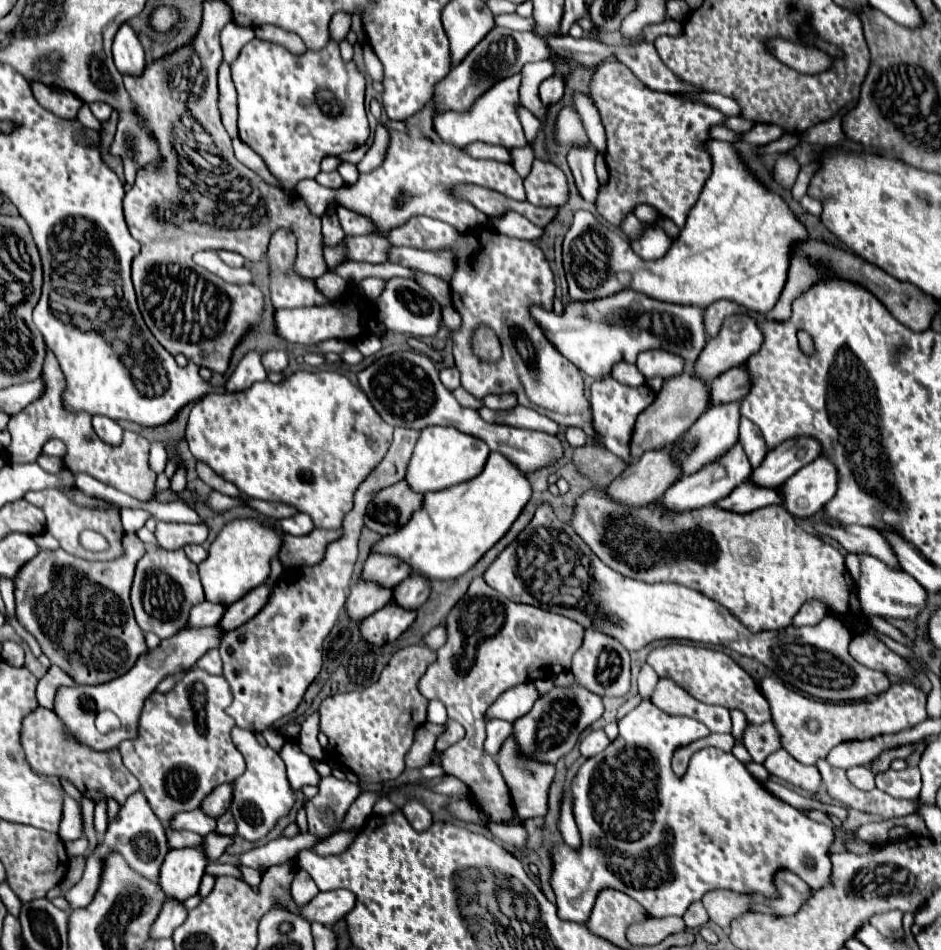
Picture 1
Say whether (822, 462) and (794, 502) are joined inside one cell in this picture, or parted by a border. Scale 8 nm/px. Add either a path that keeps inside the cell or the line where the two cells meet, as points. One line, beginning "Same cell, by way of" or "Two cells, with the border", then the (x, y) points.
Same cell, by way of (793, 498)

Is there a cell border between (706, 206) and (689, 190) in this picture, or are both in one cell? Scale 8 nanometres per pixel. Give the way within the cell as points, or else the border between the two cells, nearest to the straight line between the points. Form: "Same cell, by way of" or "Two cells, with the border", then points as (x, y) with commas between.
Two cells, with the border (680, 230), (683, 230), (691, 209), (698, 201), (699, 195), (707, 179), (710, 177), (712, 157), (708, 150), (708, 142), (712, 138)

